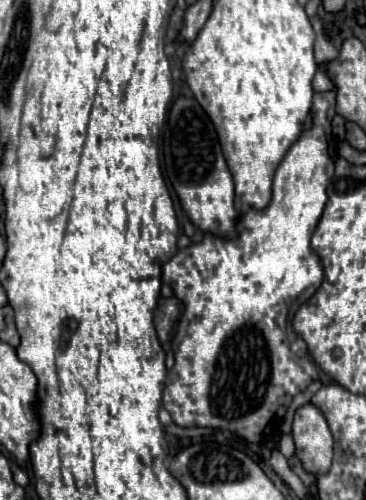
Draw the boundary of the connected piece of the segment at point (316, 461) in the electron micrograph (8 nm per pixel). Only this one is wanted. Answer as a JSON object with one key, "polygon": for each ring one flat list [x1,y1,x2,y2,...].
{"polygon":[[305,404,295,412,293,440,297,456,311,474,327,472,333,458,333,436,323,412,315,404]]}

